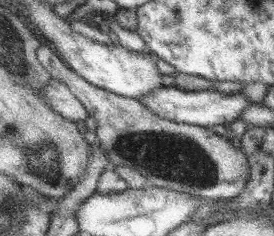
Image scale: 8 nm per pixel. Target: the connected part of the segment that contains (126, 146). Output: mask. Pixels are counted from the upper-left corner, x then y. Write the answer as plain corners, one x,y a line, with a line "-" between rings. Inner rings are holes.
48,43
39,48
39,59
53,78
68,85
72,94
97,120
97,145
108,155
112,166
138,170
153,187
192,194
204,202
224,202
244,191
250,181
251,166
230,140
211,128
161,119
140,99
98,88
72,69

